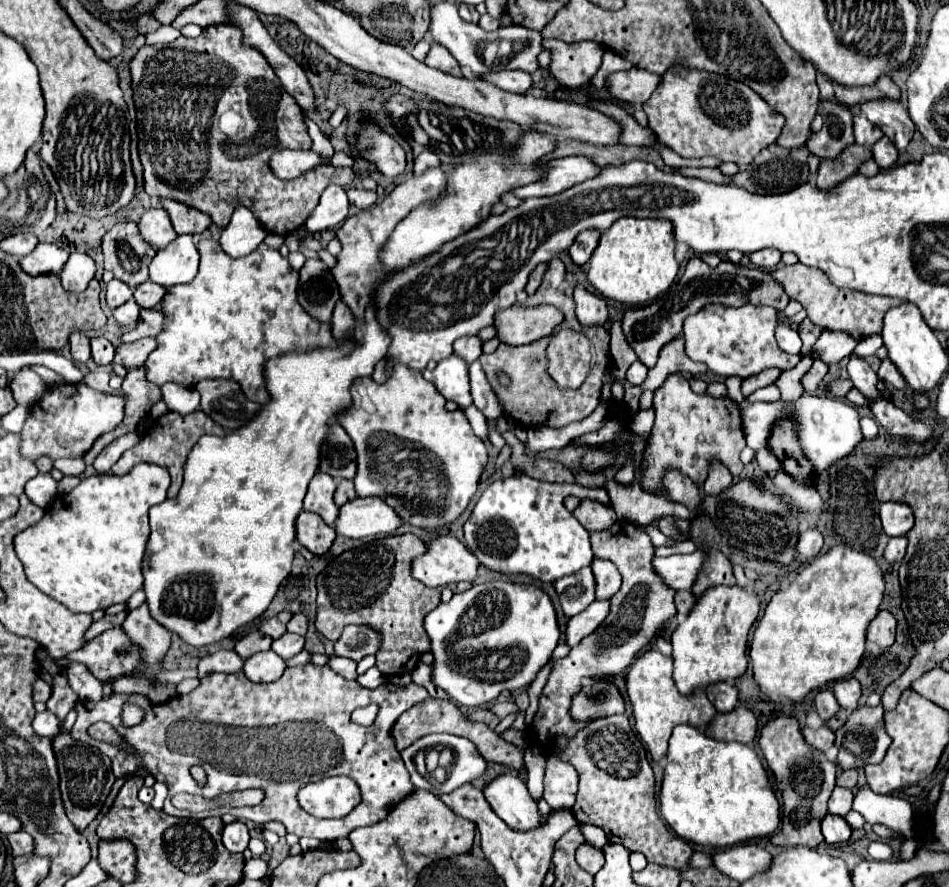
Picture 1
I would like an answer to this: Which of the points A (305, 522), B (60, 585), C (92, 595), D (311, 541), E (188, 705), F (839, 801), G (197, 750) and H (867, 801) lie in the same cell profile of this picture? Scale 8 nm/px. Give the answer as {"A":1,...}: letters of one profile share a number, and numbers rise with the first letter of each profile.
{"A":1,"B":2,"C":2,"D":1,"E":3,"F":4,"G":3,"H":5}

